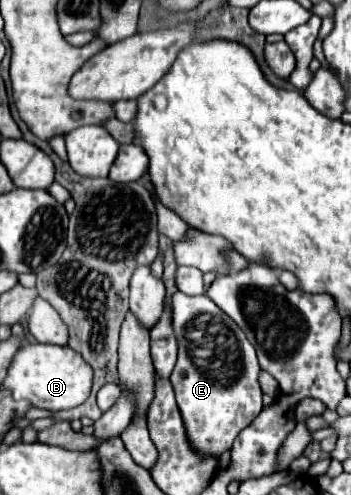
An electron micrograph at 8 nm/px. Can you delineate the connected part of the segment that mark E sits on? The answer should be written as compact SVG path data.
M177 291L171 297L171 309L173 309L173 331L179 343L179 357L175 363L175 369L171 373L171 385L175 389L177 405L181 409L183 421L187 425L187 433L191 437L191 445L203 453L221 455L225 449L229 449L235 441L235 437L253 423L253 419L263 409L263 393L259 385L259 363L255 355L255 347L247 341L245 333L227 317L207 295L189 297L181 291Z

